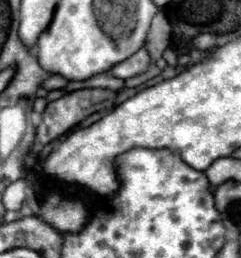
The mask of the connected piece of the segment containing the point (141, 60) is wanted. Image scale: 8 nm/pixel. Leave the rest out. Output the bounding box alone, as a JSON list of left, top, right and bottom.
[110,47,150,79]

